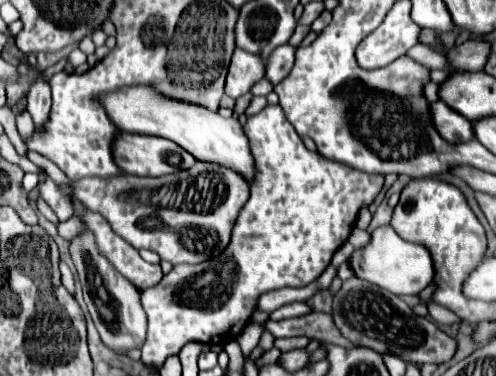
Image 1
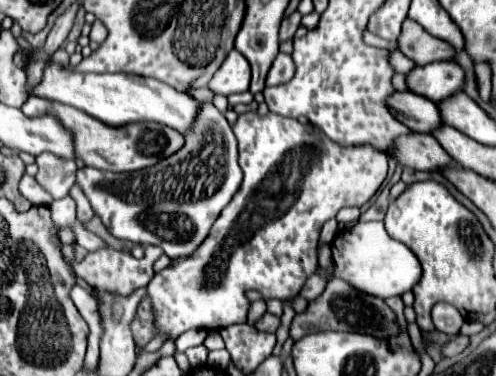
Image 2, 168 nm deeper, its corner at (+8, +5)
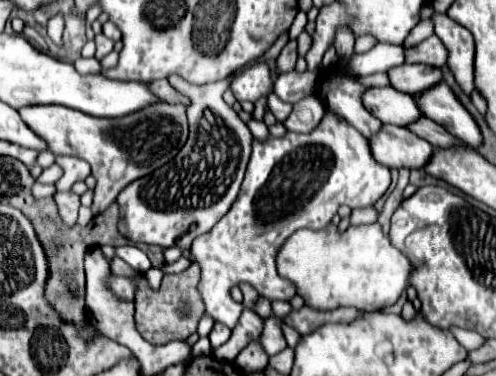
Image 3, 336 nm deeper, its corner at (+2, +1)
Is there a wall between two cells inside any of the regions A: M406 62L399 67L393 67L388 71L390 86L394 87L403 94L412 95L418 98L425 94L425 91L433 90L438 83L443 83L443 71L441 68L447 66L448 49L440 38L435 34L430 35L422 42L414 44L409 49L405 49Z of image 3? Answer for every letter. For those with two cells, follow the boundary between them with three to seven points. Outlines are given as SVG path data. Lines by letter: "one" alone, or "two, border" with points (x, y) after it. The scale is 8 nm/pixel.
A: two, border (405, 63), (424, 63), (440, 68)

